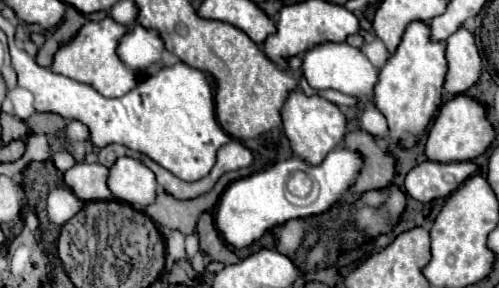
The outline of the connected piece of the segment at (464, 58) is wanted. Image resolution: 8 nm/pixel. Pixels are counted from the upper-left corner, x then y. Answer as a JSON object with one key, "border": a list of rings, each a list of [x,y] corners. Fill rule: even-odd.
{"border":[[[460,27],[446,39],[446,59],[448,73],[444,89],[450,95],[460,95],[478,81],[482,61],[474,43],[474,35],[466,27]]]}

